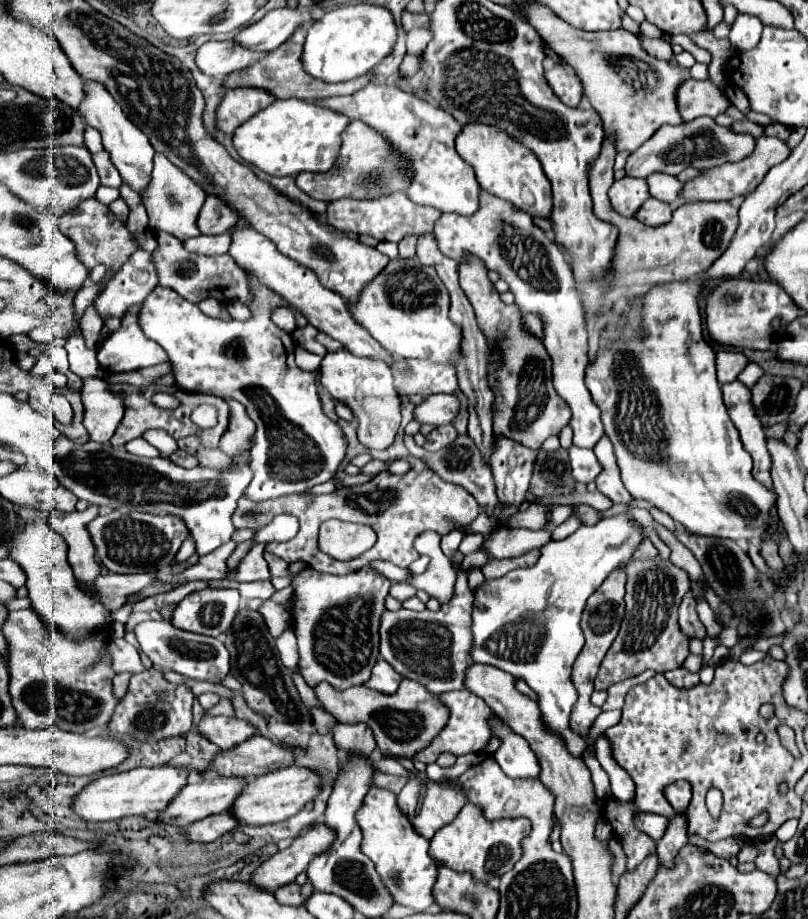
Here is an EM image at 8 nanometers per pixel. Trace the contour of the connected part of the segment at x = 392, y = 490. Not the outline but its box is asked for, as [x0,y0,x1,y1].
[232,455,480,575]

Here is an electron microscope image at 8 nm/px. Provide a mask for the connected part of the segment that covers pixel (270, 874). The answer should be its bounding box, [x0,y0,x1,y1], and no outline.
[250,823,334,891]

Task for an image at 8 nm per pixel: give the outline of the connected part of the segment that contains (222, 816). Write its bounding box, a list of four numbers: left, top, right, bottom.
[184,813,238,843]

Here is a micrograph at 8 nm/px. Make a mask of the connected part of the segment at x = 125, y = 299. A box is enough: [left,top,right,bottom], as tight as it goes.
[94,249,158,321]

